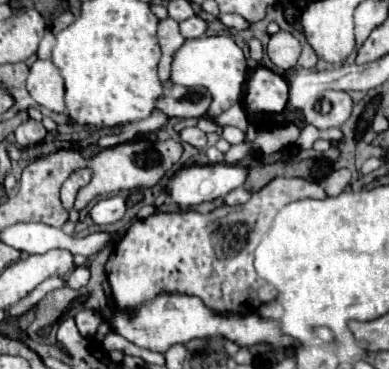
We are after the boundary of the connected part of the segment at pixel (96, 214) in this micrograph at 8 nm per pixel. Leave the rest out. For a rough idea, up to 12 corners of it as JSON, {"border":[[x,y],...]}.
{"border":[[122,196],[102,198],[90,210],[96,224],[114,224],[126,212]]}

